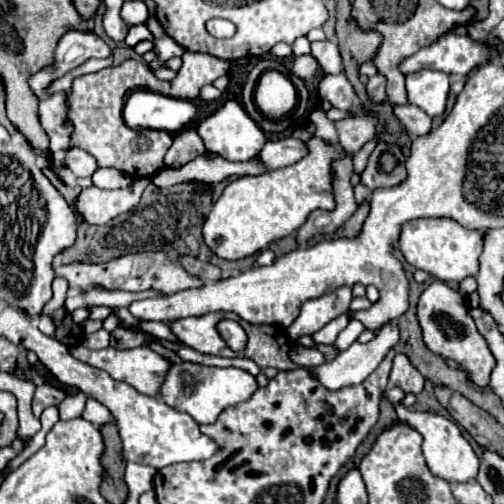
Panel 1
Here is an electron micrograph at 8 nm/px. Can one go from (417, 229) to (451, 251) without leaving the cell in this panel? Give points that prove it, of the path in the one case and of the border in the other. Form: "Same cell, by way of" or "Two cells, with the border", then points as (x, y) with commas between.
Same cell, by way of (429, 251)

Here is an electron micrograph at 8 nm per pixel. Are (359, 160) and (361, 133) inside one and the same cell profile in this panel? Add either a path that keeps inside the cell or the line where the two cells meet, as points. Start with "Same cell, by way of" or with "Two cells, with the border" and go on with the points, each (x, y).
Two cells, with the border (353, 157), (358, 152), (361, 152), (362, 148), (368, 142), (371, 142), (372, 140), (375, 140), (377, 138)

